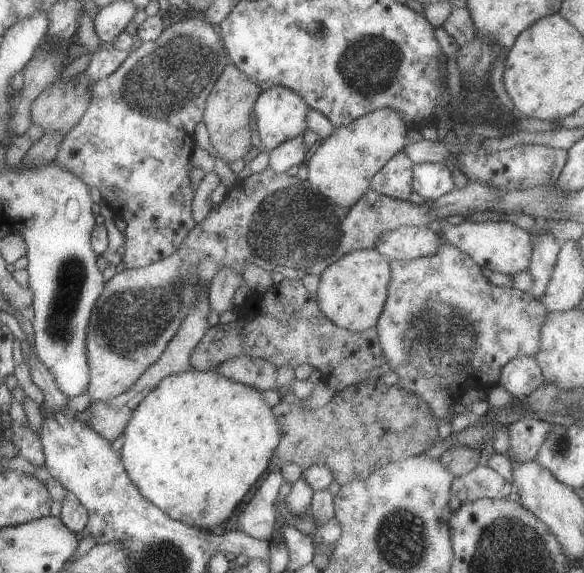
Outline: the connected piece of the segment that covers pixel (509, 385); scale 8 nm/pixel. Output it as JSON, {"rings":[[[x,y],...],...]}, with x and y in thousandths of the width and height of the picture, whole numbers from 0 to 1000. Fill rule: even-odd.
{"rings":[[[899,621],[878,625],[858,642],[853,670],[878,693],[899,693],[932,665],[930,649],[916,623]]]}

